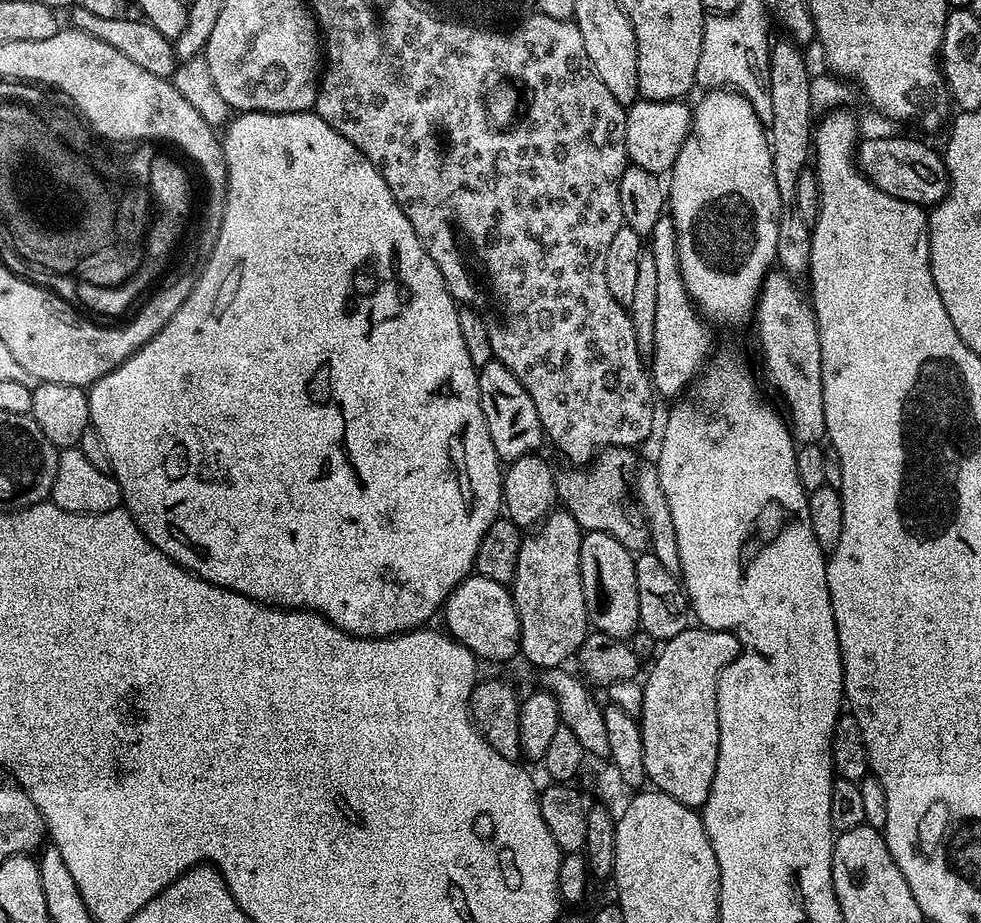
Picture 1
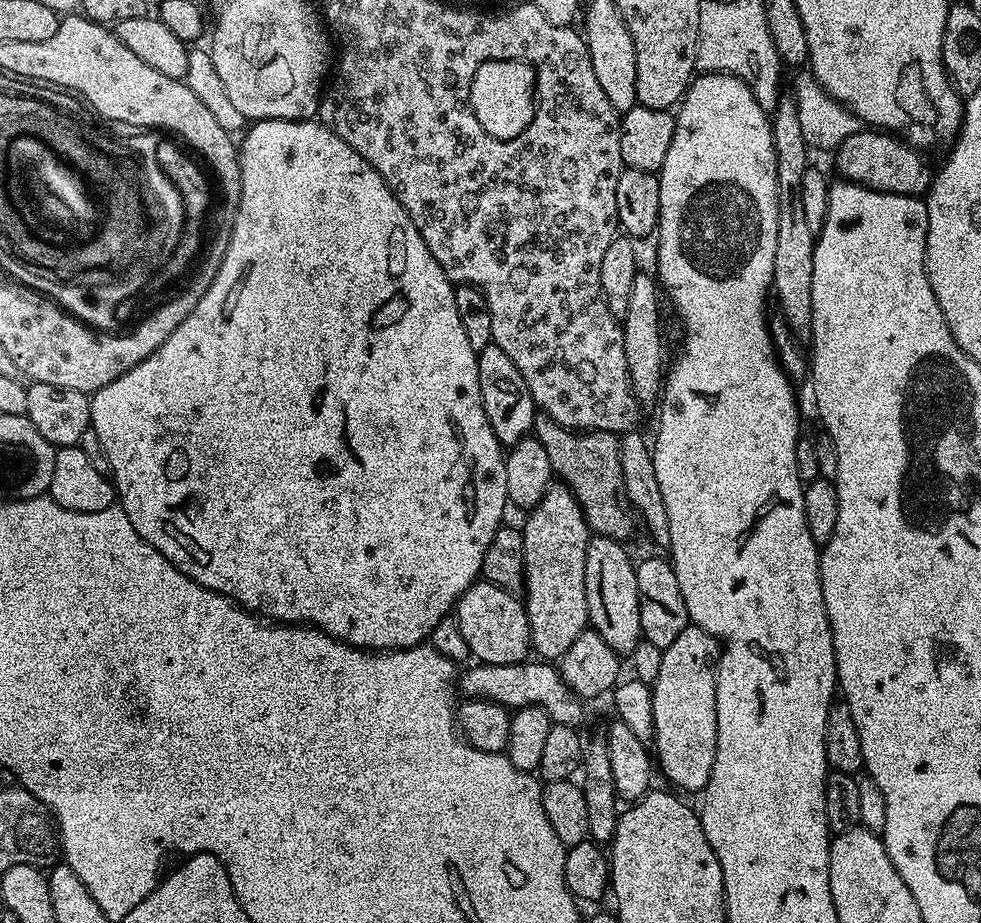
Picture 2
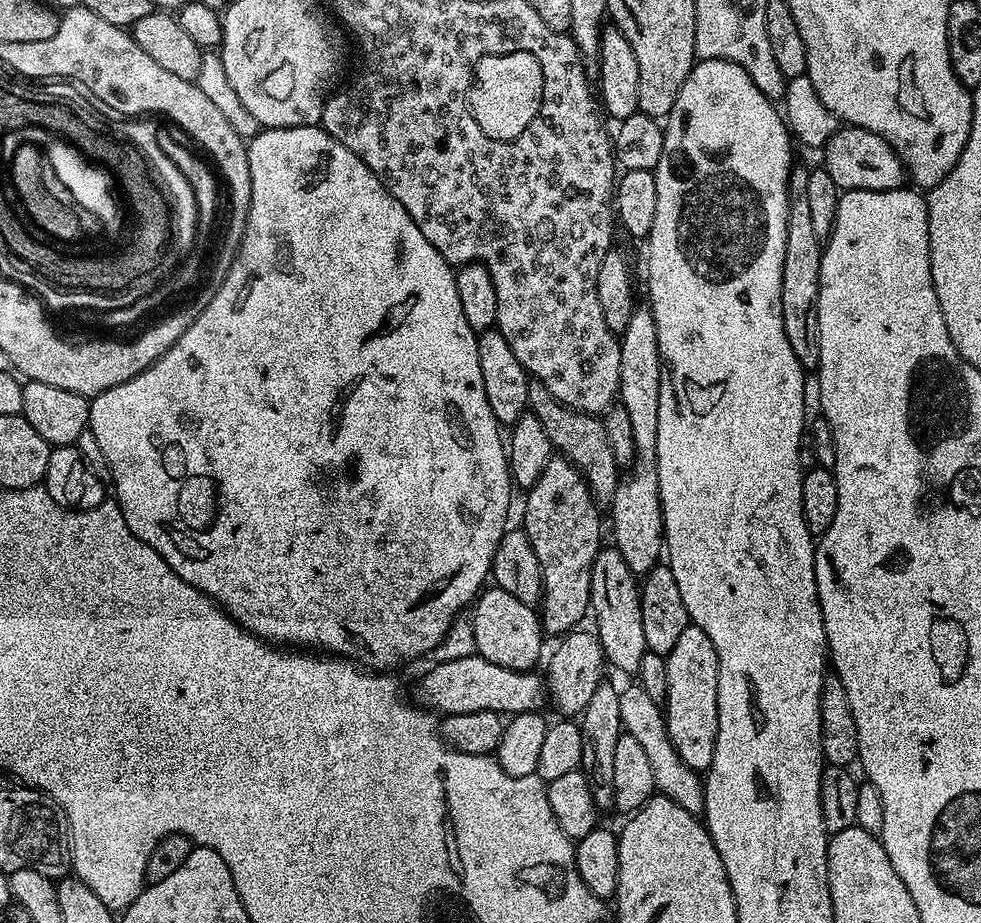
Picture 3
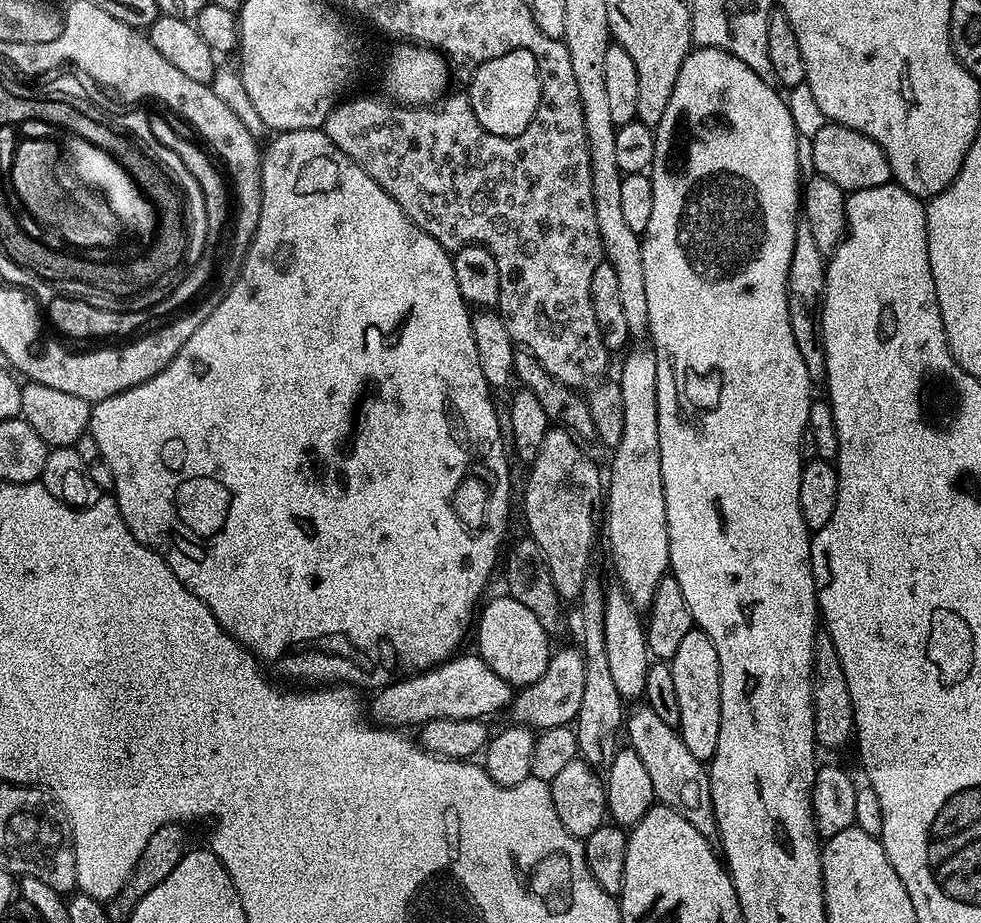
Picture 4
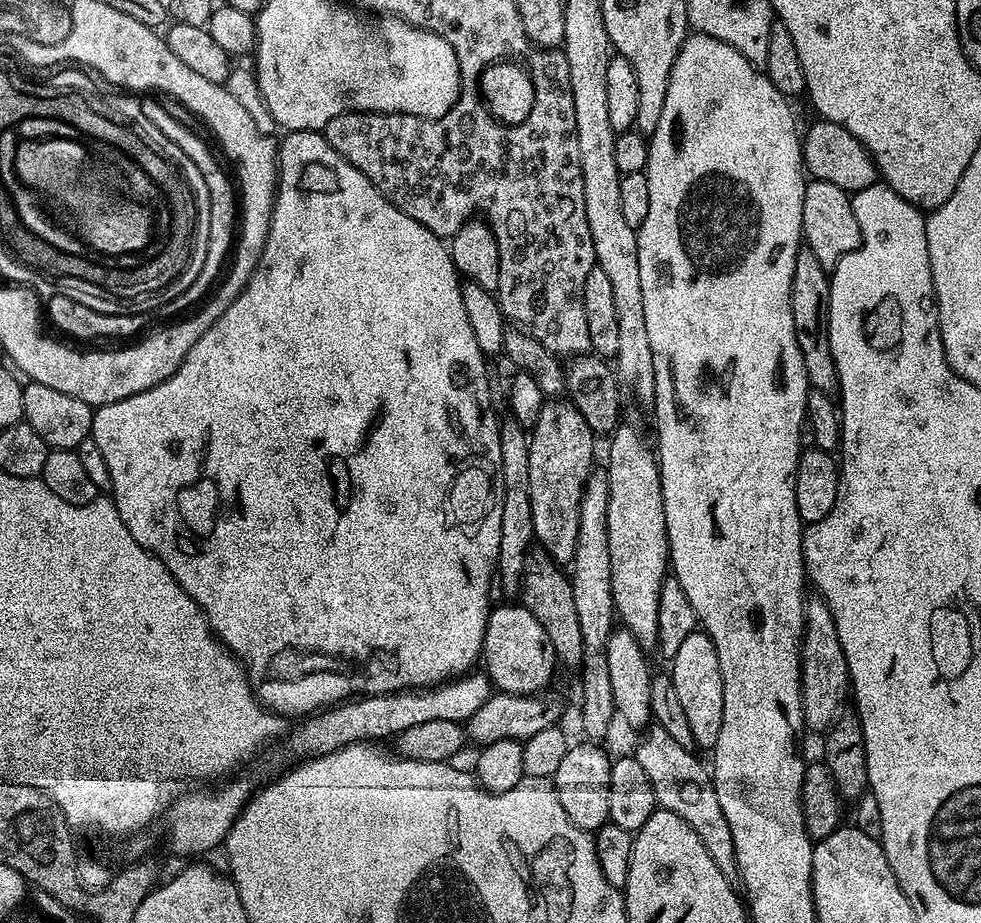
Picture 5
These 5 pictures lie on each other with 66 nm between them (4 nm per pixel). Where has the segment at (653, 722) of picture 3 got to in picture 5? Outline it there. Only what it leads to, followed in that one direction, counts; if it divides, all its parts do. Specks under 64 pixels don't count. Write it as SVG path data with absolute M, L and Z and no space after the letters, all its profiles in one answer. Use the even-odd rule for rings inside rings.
M652 726L643 733L640 745L634 749L638 766L646 770L646 778L650 778L650 786L654 786L656 803L661 808L670 810L702 838L702 846L706 846L706 854L714 858L714 866L722 870L727 880L735 881L738 877L738 866L734 858L734 838L730 835L730 822L726 822L726 814L722 814L722 806L718 802L718 794L714 790L712 773L695 756L692 748L674 742L666 730Z

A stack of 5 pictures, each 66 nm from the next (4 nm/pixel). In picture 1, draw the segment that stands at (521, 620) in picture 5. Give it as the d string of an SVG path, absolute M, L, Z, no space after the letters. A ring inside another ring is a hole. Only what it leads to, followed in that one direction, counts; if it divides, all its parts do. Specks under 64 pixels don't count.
M470 574L448 595L442 609L443 627L481 661L508 660L520 651L520 623L512 593L505 585L485 576Z

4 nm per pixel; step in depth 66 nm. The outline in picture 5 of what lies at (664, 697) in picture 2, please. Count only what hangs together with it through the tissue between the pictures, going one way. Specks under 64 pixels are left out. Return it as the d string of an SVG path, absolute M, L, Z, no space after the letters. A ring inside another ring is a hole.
M697 630L684 639L678 654L670 662L670 675L682 701L690 730L694 734L694 745L697 749L711 750L718 742L718 733L722 731L722 670L718 666L718 650L707 632Z

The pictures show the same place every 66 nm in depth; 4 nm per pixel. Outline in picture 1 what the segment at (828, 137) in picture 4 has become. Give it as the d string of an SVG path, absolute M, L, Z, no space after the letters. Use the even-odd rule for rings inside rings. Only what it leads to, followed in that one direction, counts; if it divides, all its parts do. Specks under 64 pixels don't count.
M897 134L890 138L861 139L856 145L854 163L860 173L878 190L921 206L935 206L948 192L948 171L944 157L928 144Z

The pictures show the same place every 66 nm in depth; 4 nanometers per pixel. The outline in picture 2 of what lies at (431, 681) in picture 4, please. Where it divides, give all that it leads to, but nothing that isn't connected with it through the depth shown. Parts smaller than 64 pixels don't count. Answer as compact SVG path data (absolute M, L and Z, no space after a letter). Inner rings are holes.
M529 658L520 664L482 664L476 662L473 665L473 668L468 668L465 672L463 669L459 673L458 692L459 695L461 692L461 697L469 700L493 700L509 710L538 706L542 710L546 710L546 714L551 718L553 724L565 724L575 729L581 727L580 723L584 720L584 708L586 708L585 701L581 700L578 694L574 694L574 690L570 690L570 686L566 686L559 667L555 663L545 662L540 658Z

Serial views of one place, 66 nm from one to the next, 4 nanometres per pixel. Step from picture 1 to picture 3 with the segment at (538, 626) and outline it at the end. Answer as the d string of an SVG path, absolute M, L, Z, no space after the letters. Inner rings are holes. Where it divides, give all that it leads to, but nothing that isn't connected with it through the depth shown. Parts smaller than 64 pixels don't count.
M563 458L551 460L525 496L522 527L534 554L538 554L544 583L538 615L543 631L560 638L579 629L584 615L590 612L594 558L602 547L598 501L583 474Z

